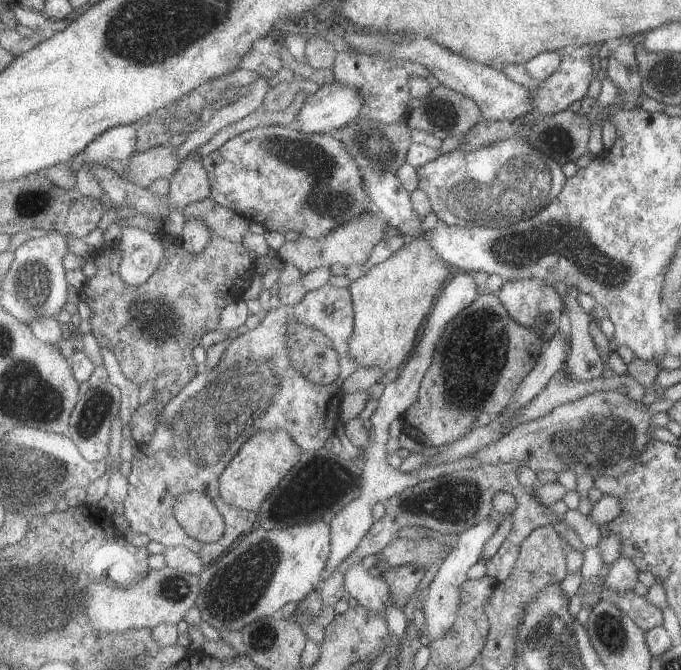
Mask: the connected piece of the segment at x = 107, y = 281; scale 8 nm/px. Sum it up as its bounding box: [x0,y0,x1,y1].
[81,198,260,447]

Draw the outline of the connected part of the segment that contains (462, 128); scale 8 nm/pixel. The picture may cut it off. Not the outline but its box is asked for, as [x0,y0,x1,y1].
[405,85,483,141]

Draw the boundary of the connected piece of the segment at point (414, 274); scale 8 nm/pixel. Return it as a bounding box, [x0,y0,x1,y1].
[351,238,456,370]

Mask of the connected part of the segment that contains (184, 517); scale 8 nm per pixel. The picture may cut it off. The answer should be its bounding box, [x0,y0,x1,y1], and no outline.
[178,491,226,543]

